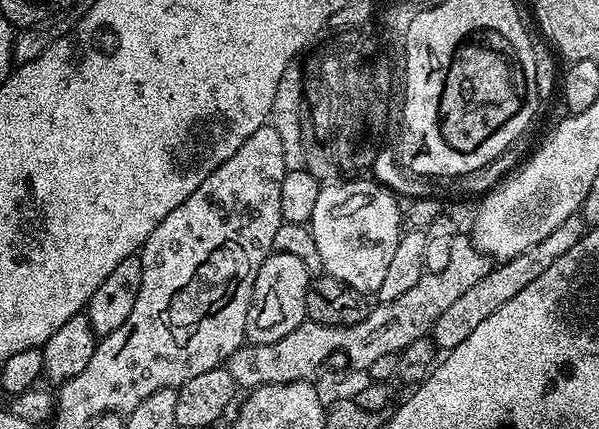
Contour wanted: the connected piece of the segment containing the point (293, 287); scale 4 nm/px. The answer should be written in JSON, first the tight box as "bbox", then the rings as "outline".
{"bbox":[246,252,312,345],"outline":[[[271,252],[256,274],[246,319],[247,341],[253,345],[280,342],[280,338],[292,334],[292,330],[296,330],[296,326],[307,319],[306,295],[311,279],[312,274],[304,266],[304,262],[300,262],[300,258],[293,254]]]}

